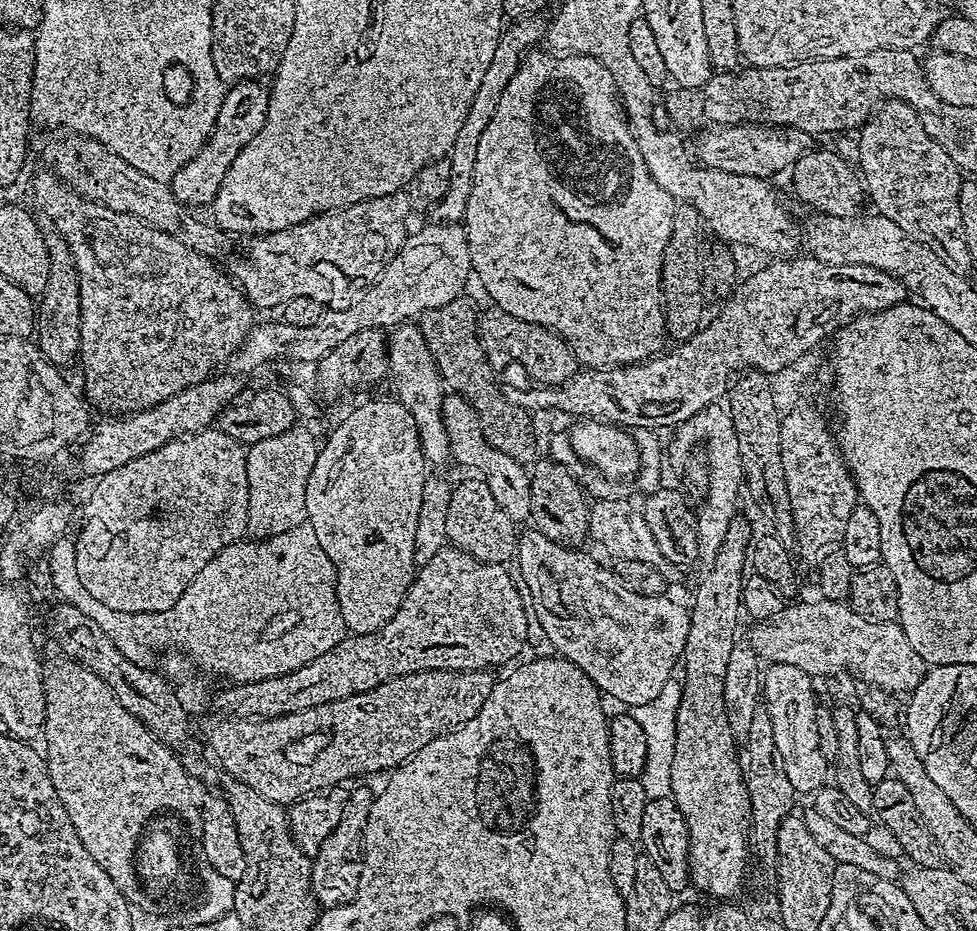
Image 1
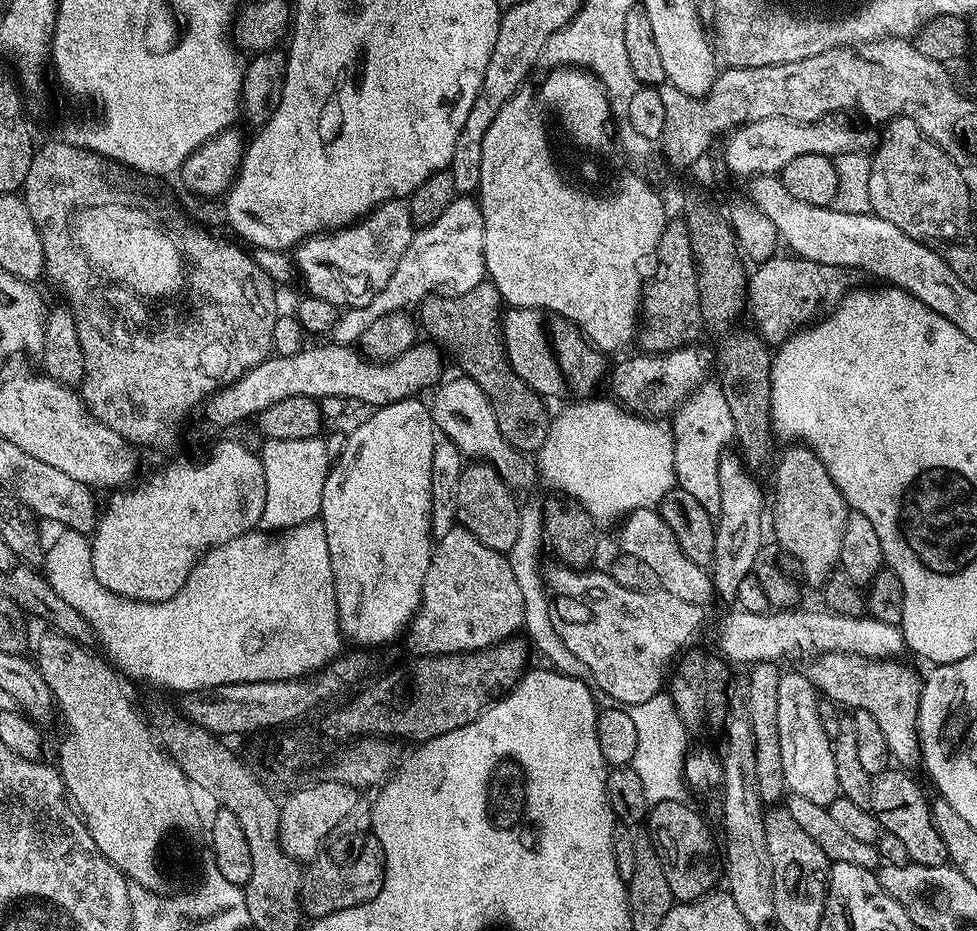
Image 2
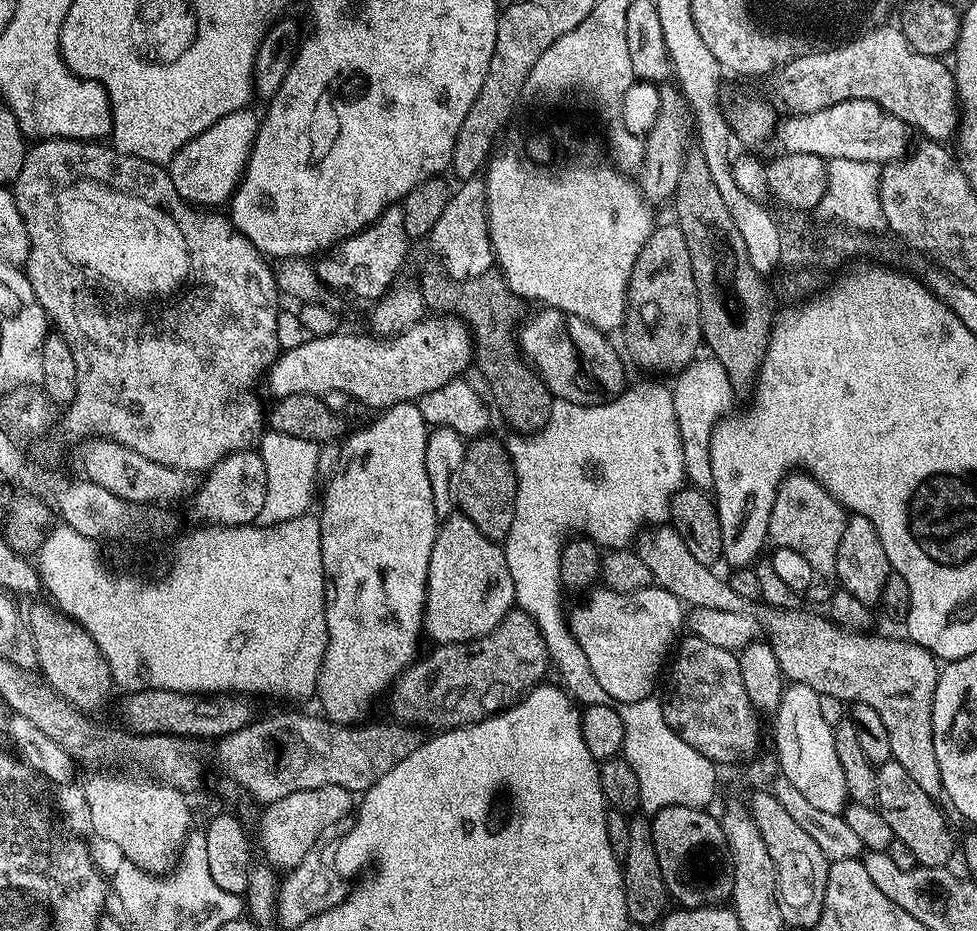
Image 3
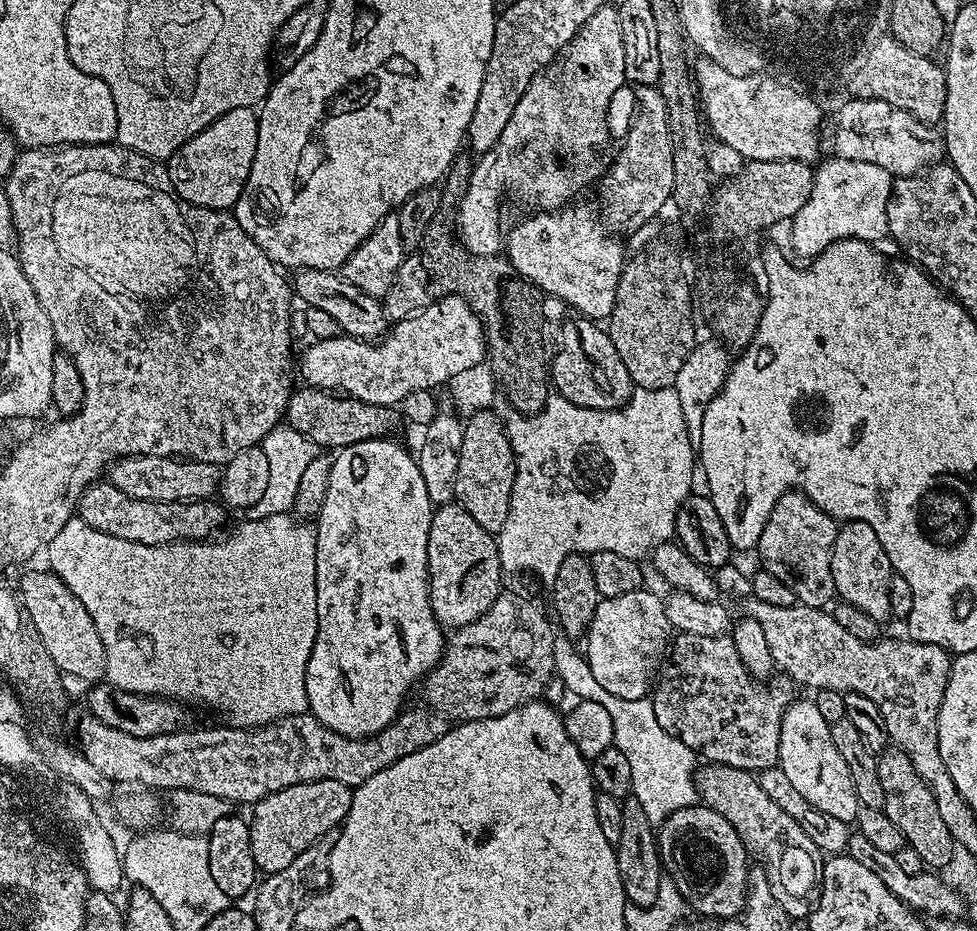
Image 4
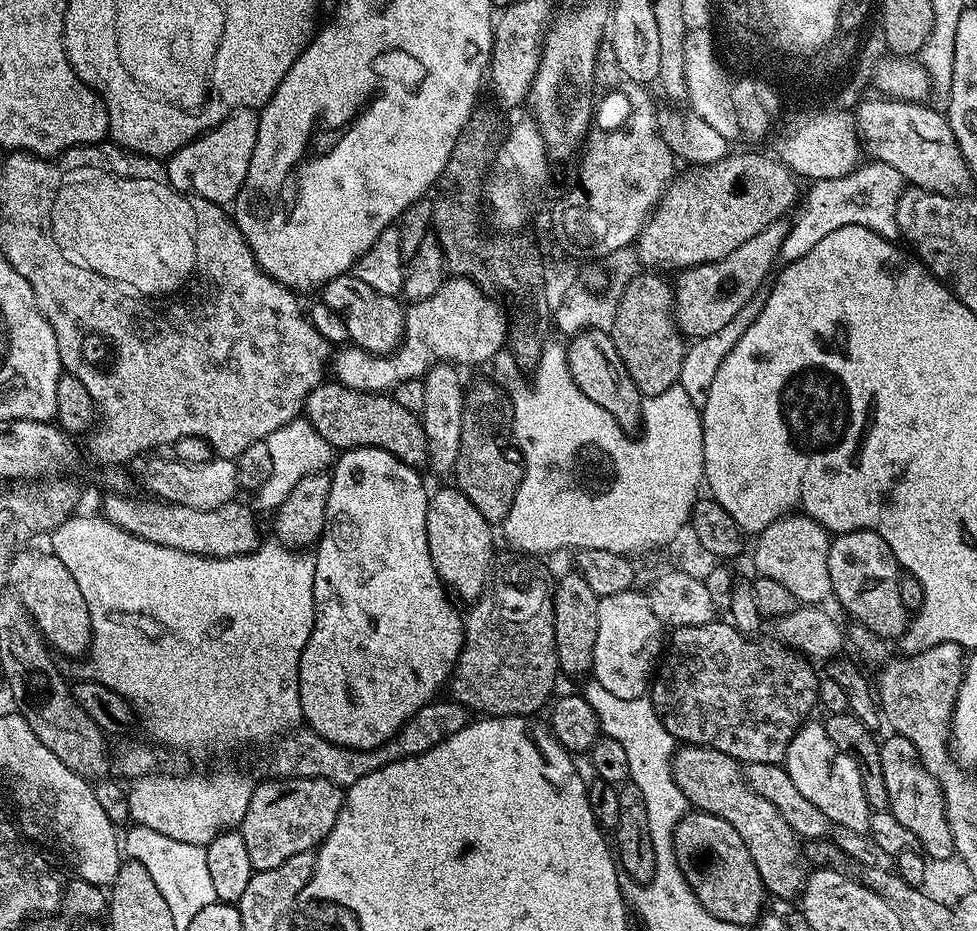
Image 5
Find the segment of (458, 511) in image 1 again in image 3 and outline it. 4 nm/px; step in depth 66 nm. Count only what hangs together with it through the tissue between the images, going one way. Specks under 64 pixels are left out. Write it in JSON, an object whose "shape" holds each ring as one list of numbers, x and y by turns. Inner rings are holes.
{"shape":[[487,438,475,439,467,445,465,460,462,462,455,507,490,540,504,542,510,534,514,521,516,477,513,467,501,445]]}

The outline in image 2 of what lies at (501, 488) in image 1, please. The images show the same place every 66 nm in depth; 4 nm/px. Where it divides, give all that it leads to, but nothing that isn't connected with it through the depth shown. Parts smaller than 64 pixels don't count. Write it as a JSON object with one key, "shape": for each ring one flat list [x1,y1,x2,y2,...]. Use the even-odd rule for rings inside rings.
{"shape":[[457,376,444,386,437,387,438,392,429,403,433,427,447,440,453,443,463,457,491,464,510,490,530,489,538,472,535,465,523,453,510,446,501,431,488,396,476,382,465,376]]}

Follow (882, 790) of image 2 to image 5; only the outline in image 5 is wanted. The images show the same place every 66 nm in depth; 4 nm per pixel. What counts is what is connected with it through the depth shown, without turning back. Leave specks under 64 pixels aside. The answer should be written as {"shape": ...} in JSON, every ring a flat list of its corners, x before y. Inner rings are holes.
{"shape":[[888,734,880,740,880,761,882,762,882,782,886,782,886,798,888,799,887,811,891,812,894,818,902,822,920,843,919,851,928,860,946,859,956,855,954,846,954,834,950,834,950,822,944,813,944,795,930,770,920,761,918,750,914,750,914,742,910,738]]}

